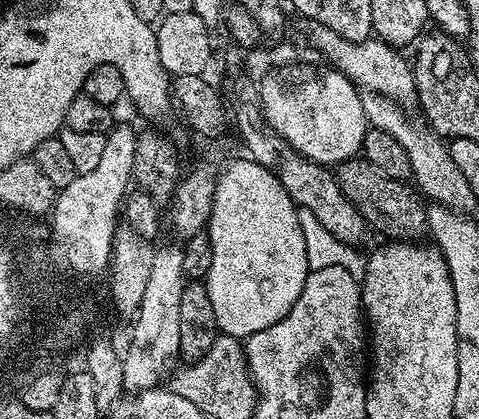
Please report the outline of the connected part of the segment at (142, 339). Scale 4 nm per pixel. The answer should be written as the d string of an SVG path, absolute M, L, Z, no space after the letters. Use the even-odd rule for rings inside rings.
M160 247L155 250L155 261L151 265L151 274L147 280L147 289L143 292L143 301L132 320L133 332L129 335L129 348L123 351L121 364L123 365L123 388L125 389L153 389L157 383L166 378L170 370L169 362L178 354L179 343L179 308L182 303L182 294L187 280L183 273L183 253L181 247Z

